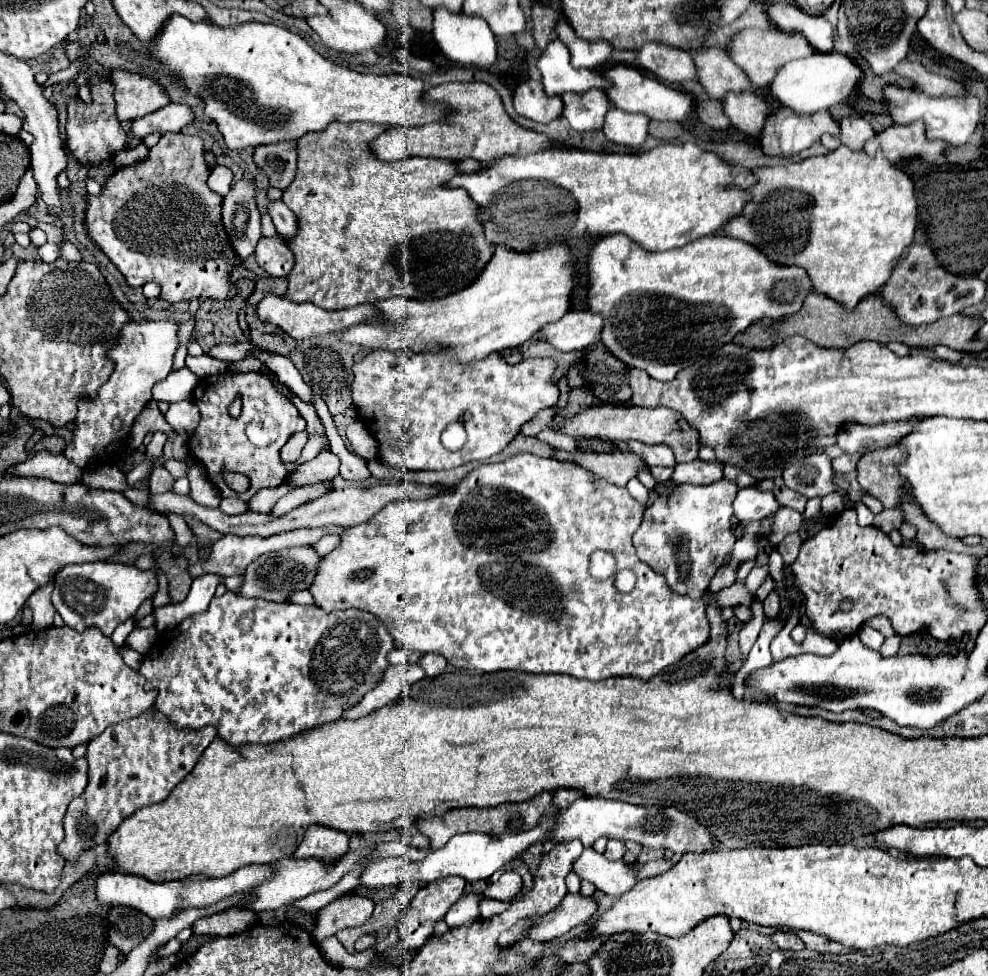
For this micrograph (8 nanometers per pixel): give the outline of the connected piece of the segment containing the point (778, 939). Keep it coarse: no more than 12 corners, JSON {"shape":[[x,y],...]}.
{"shape":[[778,931],[772,941],[780,949],[800,951],[802,939],[792,931]]}

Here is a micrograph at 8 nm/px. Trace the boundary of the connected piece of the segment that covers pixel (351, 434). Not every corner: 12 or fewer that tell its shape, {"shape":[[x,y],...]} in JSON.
{"shape":[[360,419],[346,427],[348,447],[376,459],[378,443],[366,433]]}

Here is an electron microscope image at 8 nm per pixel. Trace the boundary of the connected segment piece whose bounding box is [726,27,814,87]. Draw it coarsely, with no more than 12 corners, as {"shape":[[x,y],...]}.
{"shape":[[744,29],[728,55],[756,87],[780,65],[814,53],[782,29]]}

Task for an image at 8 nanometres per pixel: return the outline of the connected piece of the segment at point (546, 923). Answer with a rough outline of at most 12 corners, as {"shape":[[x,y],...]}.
{"shape":[[580,891],[568,893],[554,911],[520,921],[502,933],[502,947],[520,935],[550,941],[588,921],[598,903]]}

